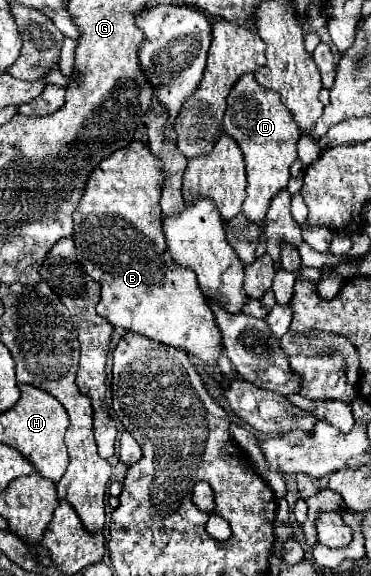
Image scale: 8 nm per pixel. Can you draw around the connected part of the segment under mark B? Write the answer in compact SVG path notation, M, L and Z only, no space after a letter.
M134 140L126 148L112 152L88 176L82 198L74 210L74 234L70 238L76 244L76 256L80 256L84 270L102 286L100 302L96 306L96 312L102 318L106 318L112 326L120 326L162 344L186 350L198 356L204 364L214 366L222 354L220 330L216 328L214 316L210 314L206 296L196 284L196 274L190 268L176 264L166 248L162 234L162 210L158 204L162 186L162 164L142 142Z

